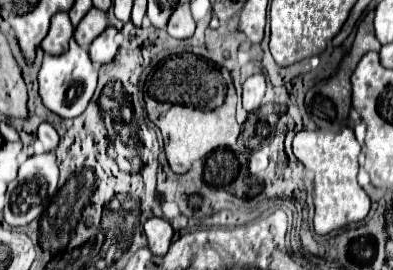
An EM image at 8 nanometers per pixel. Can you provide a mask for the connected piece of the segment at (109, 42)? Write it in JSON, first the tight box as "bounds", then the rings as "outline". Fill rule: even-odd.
{"bounds":[89,27,119,67],"outline":[[[107,27],[105,33],[101,37],[97,37],[91,45],[89,45],[89,55],[91,55],[91,61],[99,67],[99,65],[105,65],[109,61],[113,61],[119,45],[115,43],[115,35],[117,35],[117,29],[115,27]]]}

